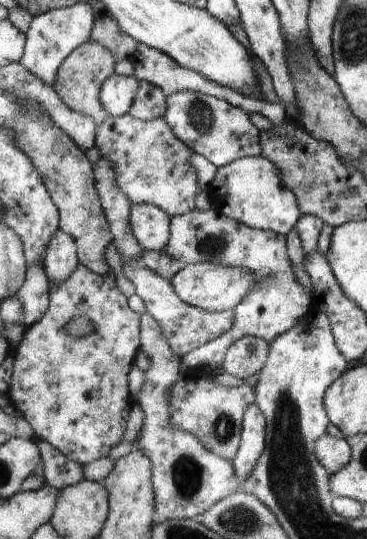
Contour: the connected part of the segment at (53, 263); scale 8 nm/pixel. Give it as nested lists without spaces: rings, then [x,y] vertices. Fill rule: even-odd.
[[[58,230],[50,242],[45,260],[45,272],[50,284],[69,280],[81,266],[77,244],[71,234]]]

